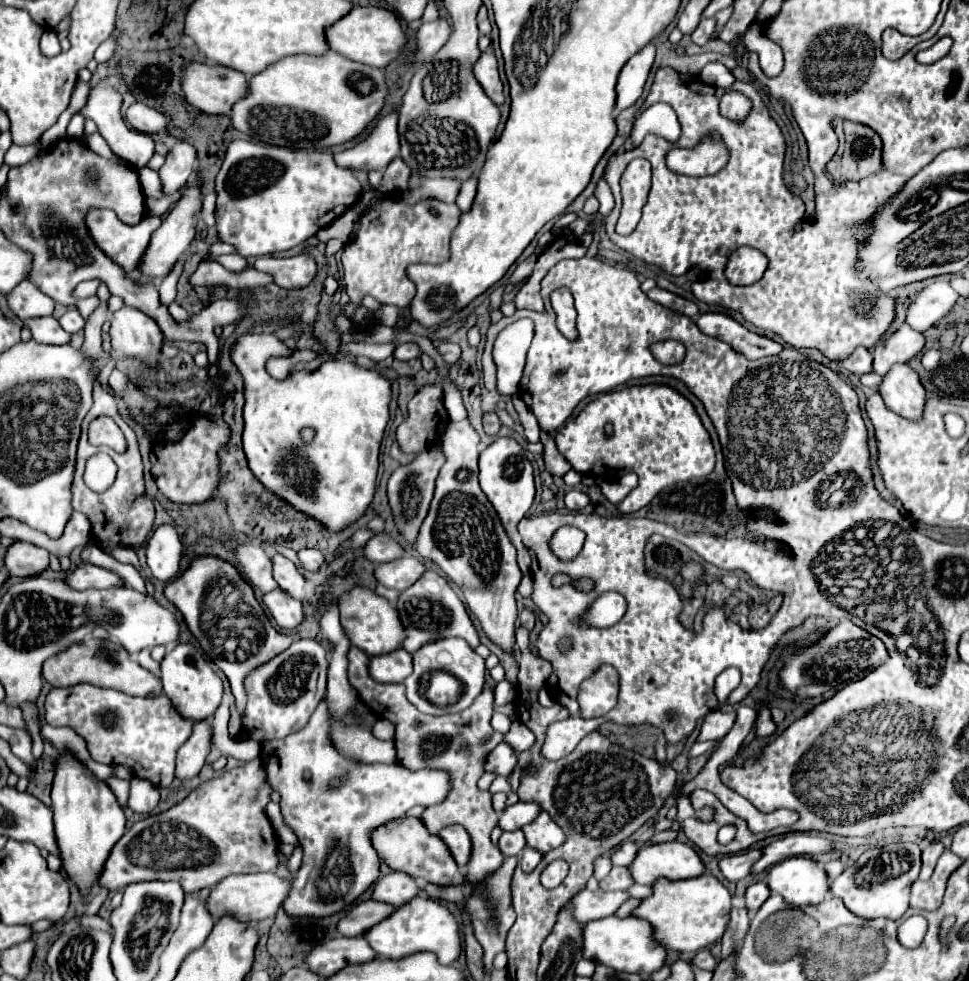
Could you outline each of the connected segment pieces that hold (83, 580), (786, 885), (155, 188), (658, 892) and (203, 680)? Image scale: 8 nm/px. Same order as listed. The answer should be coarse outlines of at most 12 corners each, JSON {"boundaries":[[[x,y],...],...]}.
{"boundaries":[[[77,566],[65,576],[73,590],[113,588],[121,578],[99,566]],[[807,856],[769,868],[769,888],[791,906],[823,902],[831,882]],[[141,168],[139,182],[145,198],[163,198],[157,172]],[[715,876],[659,882],[631,916],[697,952],[721,938],[731,896]],[[193,644],[161,662],[163,692],[193,722],[221,704],[221,678]]]}

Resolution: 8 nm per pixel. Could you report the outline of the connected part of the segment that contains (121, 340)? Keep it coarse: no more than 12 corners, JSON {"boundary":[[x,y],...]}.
{"boundary":[[123,306],[113,314],[113,352],[159,366],[155,320]]}

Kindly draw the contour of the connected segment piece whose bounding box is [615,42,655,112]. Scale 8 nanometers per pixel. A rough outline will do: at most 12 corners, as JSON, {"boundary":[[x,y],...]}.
{"boundary":[[651,42],[623,66],[617,112],[641,98],[653,60]]}

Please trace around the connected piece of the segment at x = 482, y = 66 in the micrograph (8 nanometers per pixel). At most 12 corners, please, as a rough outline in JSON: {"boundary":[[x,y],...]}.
{"boundary":[[481,54],[475,78],[495,104],[503,104],[503,84],[495,54]]}

